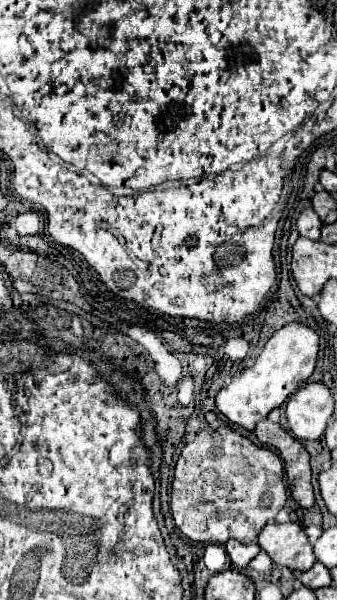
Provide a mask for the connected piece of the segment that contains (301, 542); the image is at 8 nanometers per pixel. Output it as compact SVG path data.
M273 523L259 533L259 545L269 553L275 565L309 571L313 567L313 545L301 523Z

